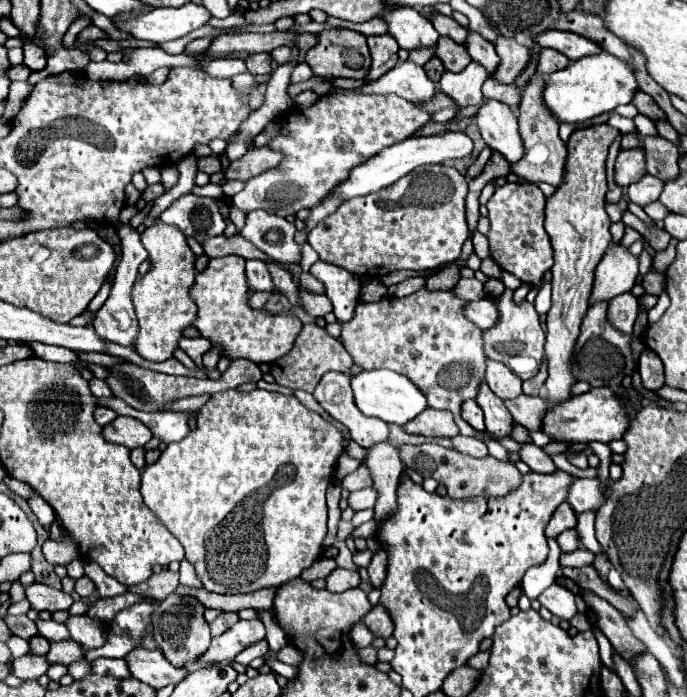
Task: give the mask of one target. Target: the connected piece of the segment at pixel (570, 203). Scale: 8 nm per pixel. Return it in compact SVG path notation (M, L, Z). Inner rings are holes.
M602 123L588 129L578 129L568 141L568 163L566 177L552 197L546 199L546 221L544 227L550 235L554 247L554 267L552 267L552 307L546 317L546 361L548 379L546 401L556 407L572 397L572 385L576 377L570 367L572 351L580 335L580 323L590 307L590 293L594 283L594 269L606 253L612 235L608 231L610 219L606 215L606 169L604 161L608 147L620 135L618 129Z

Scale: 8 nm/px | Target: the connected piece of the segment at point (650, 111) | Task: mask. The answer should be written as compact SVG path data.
M636 93L636 97L634 97L634 101L632 101L636 107L638 107L638 111L642 113L642 115L646 115L648 119L652 119L652 121L660 121L660 119L666 119L666 113L654 103L654 99L650 97L650 95L646 95L646 93Z

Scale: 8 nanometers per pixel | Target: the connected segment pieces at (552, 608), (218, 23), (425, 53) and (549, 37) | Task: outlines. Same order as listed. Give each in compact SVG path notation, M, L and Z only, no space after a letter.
M554 583L550 585L540 597L538 597L540 605L546 607L552 615L570 621L574 615L578 615L578 607L576 607L576 599L574 593L568 591L566 587Z
M235 13L229 15L225 19L218 19L212 17L208 23L209 26L217 27L217 28L231 28L231 27L240 27L240 26L247 26L246 21L244 20L242 14Z
M416 49L416 51L410 51L410 61L412 63L416 63L416 65L424 65L428 59L432 59L434 57L434 49Z
M544 31L532 37L532 41L540 47L552 47L560 53L564 53L570 61L576 61L588 53L598 53L602 51L600 45L596 45L594 41L588 41L576 33L568 33L568 31Z

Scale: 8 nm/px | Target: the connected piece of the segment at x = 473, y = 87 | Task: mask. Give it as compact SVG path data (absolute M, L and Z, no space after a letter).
M470 63L460 73L444 73L438 81L440 93L448 95L452 99L452 107L442 109L440 113L434 113L434 121L452 121L454 115L468 107L468 105L480 105L482 103L482 83L488 79L488 73L482 65Z

